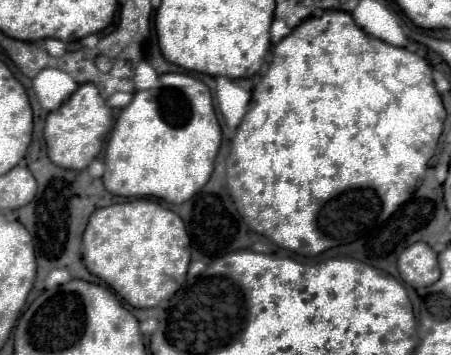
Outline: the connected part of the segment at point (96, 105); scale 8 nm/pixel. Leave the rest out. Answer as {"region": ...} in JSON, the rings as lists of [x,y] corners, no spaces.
{"region":[[[87,82],[81,84],[75,94],[61,104],[55,112],[49,112],[47,122],[45,122],[45,142],[47,142],[47,154],[51,162],[55,162],[61,168],[71,168],[71,170],[83,170],[95,160],[95,156],[101,152],[101,146],[111,132],[113,126],[113,112],[101,98],[99,90],[95,84]]]}

